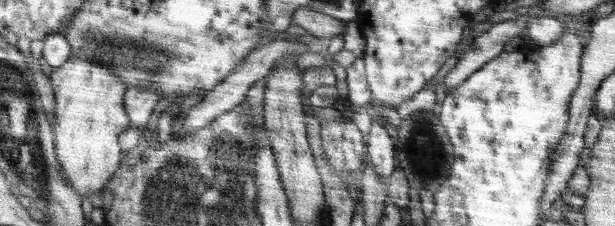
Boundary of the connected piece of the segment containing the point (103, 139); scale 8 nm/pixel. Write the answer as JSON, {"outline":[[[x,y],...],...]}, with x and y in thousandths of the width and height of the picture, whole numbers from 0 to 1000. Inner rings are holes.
{"outline":[[[119,243],[107,288],[88,305],[83,350],[94,451],[91,496],[94,549],[88,566],[93,673],[114,827],[124,836],[140,881],[146,858],[169,854],[176,801],[202,743],[198,704],[205,673],[197,637],[197,602],[215,562],[203,460],[210,385],[202,367],[200,332],[182,323],[163,270],[156,270],[153,252],[140,252],[140,243]]]}

